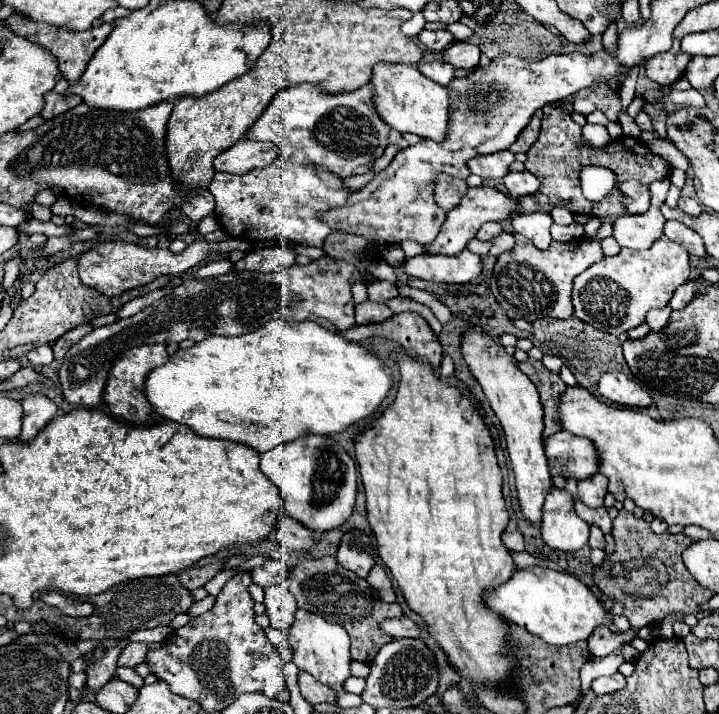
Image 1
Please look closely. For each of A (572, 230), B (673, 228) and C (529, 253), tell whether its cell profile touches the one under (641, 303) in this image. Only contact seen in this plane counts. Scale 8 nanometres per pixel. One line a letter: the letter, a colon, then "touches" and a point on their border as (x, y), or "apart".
A: apart
B: touches (677, 243)
C: touches (575, 277)

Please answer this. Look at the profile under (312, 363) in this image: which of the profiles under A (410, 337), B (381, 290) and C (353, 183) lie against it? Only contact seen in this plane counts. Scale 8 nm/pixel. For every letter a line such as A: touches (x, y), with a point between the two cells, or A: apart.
A: touches (347, 338)
B: apart
C: apart

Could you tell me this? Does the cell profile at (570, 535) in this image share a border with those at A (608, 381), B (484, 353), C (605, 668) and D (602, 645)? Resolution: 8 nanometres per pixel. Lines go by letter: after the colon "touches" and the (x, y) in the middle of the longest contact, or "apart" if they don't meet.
A: apart
B: touches (543, 506)
C: apart
D: apart

